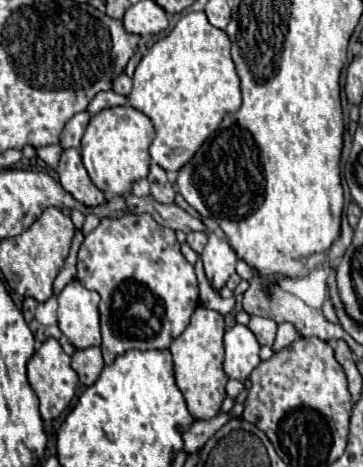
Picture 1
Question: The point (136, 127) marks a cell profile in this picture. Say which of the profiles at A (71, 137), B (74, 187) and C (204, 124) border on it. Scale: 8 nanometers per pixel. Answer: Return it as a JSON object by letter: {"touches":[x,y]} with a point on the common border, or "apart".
{"A":{"touches":[84,131]},"B":{"touches":[89,176]},"C":{"touches":[152,126]}}

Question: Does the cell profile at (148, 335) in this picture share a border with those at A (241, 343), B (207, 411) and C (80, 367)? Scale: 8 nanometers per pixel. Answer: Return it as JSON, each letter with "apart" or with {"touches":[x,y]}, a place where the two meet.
{"A":"apart","B":{"touches":[186,326]},"C":{"touches":[102,355]}}

